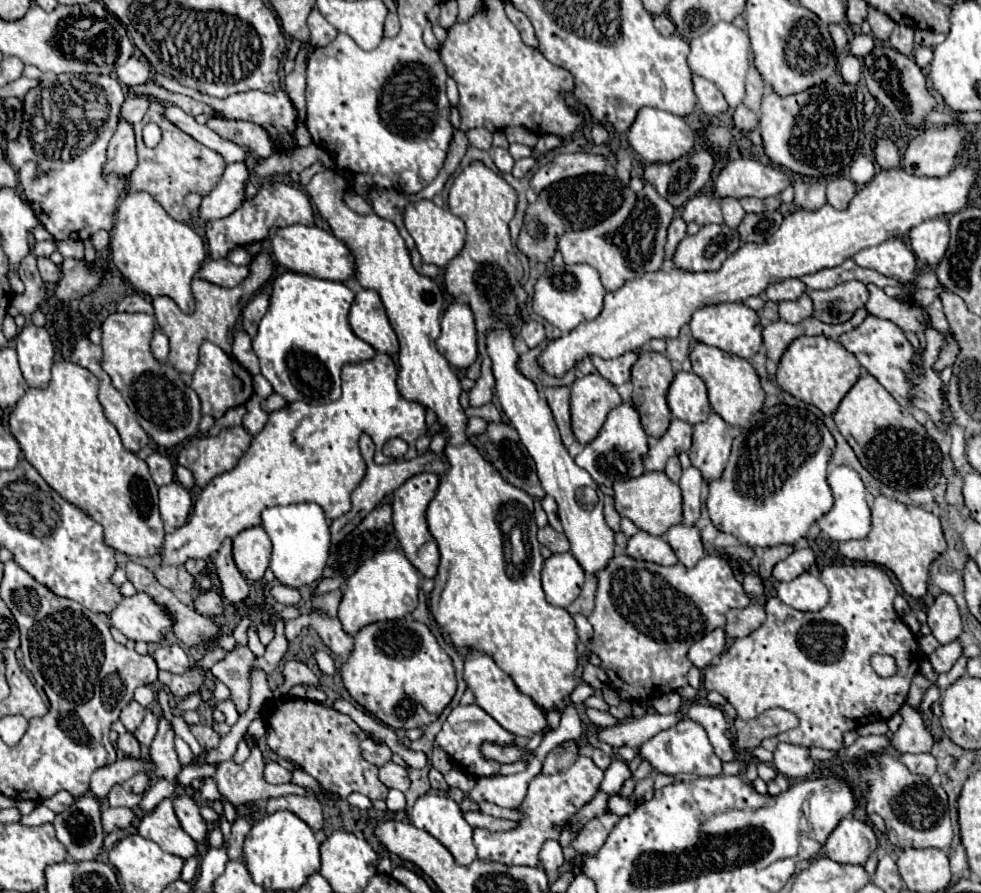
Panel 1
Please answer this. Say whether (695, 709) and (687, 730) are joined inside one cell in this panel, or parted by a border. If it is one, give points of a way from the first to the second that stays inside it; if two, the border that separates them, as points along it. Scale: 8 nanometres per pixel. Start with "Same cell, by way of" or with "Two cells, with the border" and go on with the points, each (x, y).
Two cells, with the border (684, 716), (697, 722), (704, 728), (716, 756), (723, 763)

